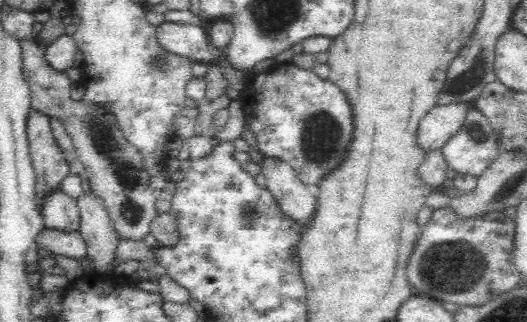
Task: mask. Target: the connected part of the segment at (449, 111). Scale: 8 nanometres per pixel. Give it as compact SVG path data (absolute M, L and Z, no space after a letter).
M468 103L432 107L416 129L416 147L423 153L438 151L460 129Z

